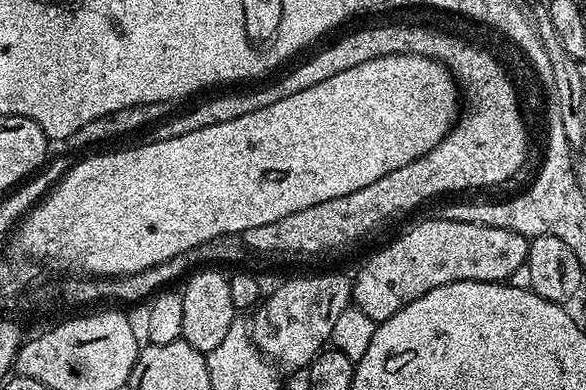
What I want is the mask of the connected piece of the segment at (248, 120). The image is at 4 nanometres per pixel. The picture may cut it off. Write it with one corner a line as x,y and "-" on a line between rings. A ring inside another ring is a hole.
388,55
351,65
351,69
335,73
335,77
319,81
319,85
311,85
311,89
291,93
291,97
283,97
283,101
275,101
269,107
255,109
255,113
243,113
243,117
234,119
209,121
204,125
194,126
197,127
194,131
182,130
171,137
171,141
145,141
142,147
125,147
122,151
93,155
82,163
74,162
69,171
50,188
45,198
30,208
28,214
21,219
21,244
23,249
33,251
33,255
49,259
57,273
82,271
81,275
85,277
137,274
176,255
185,254
205,242
237,237
247,229
255,229
255,225
271,225
271,221
279,221
279,217
291,217
291,213
299,213
299,209
311,209
311,205
319,205
319,201
331,201
331,197
347,197
347,193
355,193
355,189
367,189
367,185
379,181
379,177
387,177
387,173
395,173
395,169
411,165
411,161
435,149
435,145
443,141
445,134
457,122
457,95
459,99
459,83
453,72
441,60
429,59
426,55

